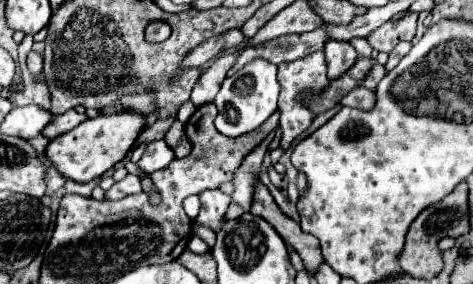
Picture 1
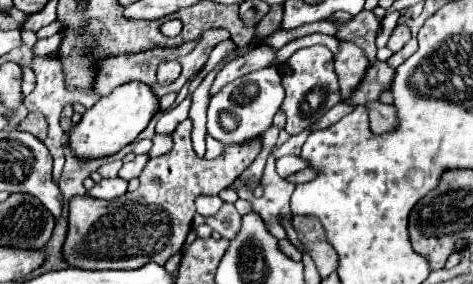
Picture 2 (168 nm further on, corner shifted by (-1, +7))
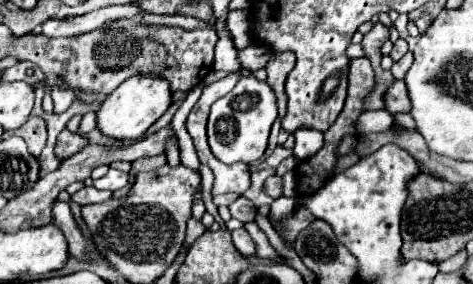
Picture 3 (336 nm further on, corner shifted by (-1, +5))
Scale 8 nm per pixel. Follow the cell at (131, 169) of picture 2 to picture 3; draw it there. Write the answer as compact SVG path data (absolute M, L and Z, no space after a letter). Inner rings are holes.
M110 170L106 176L102 176L100 180L94 180L94 186L100 188L100 190L118 190L118 188L124 188L130 180L130 174L126 172L120 172L120 170Z

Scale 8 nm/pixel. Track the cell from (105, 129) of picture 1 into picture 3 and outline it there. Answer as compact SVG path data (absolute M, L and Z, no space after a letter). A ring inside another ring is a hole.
M132 76L124 84L120 84L100 106L96 112L98 130L114 140L136 140L144 136L144 132L166 112L172 102L172 92L164 78L152 76Z

